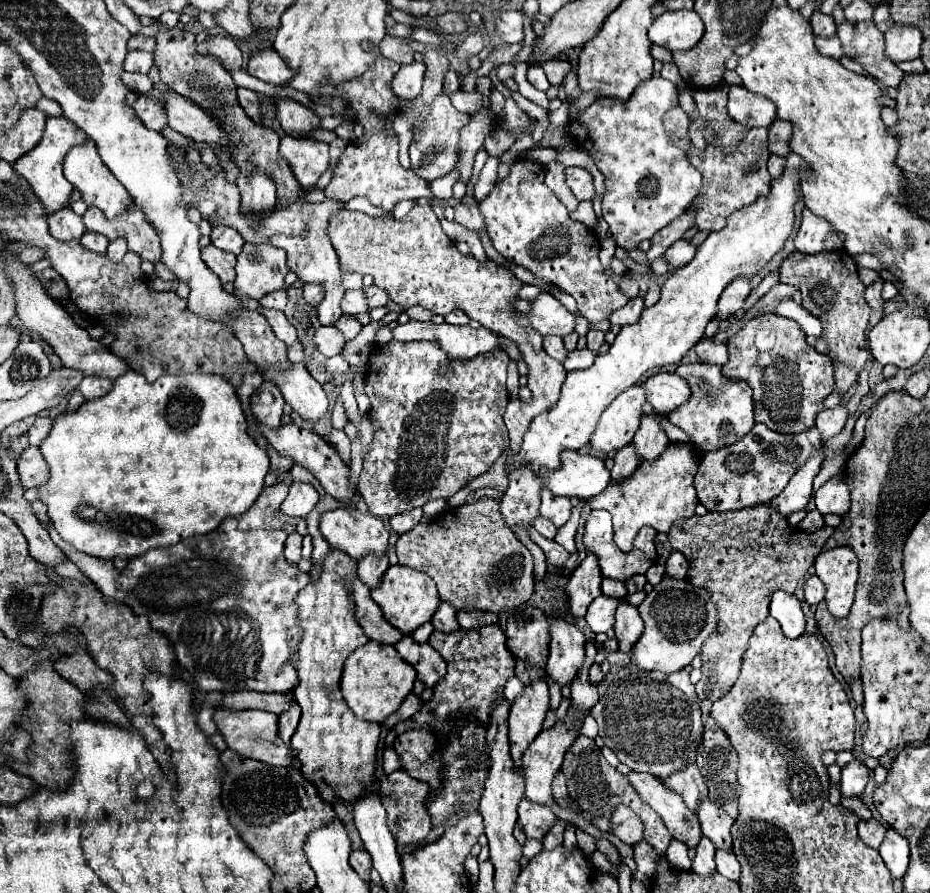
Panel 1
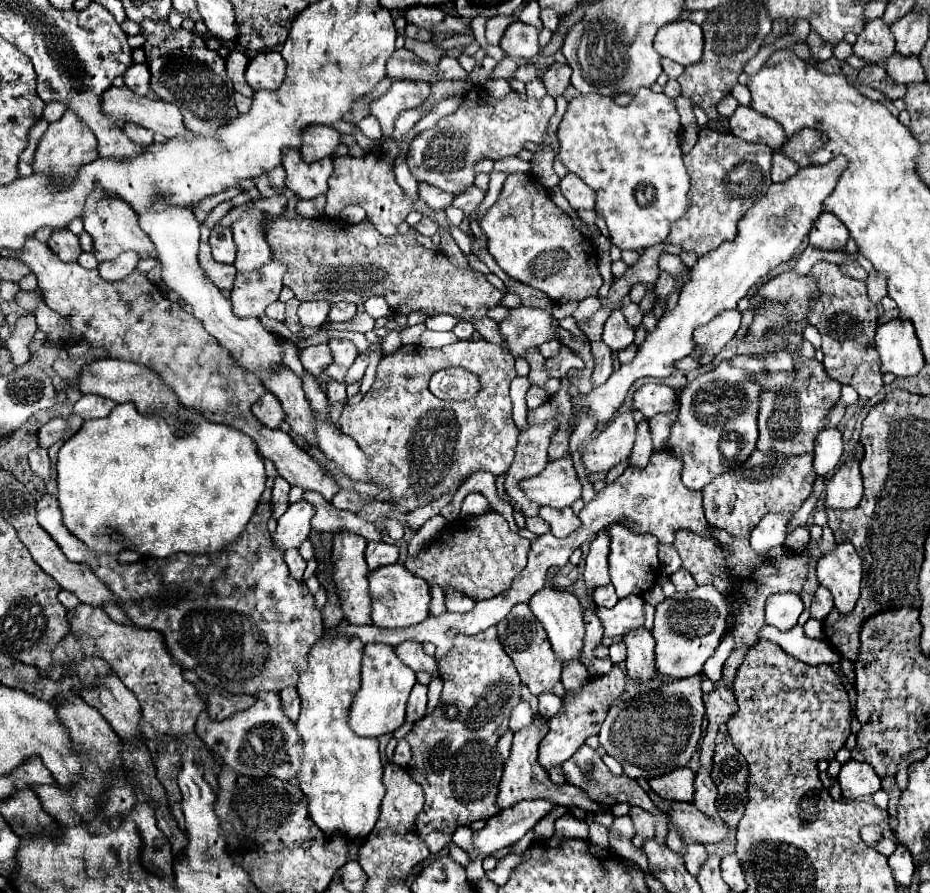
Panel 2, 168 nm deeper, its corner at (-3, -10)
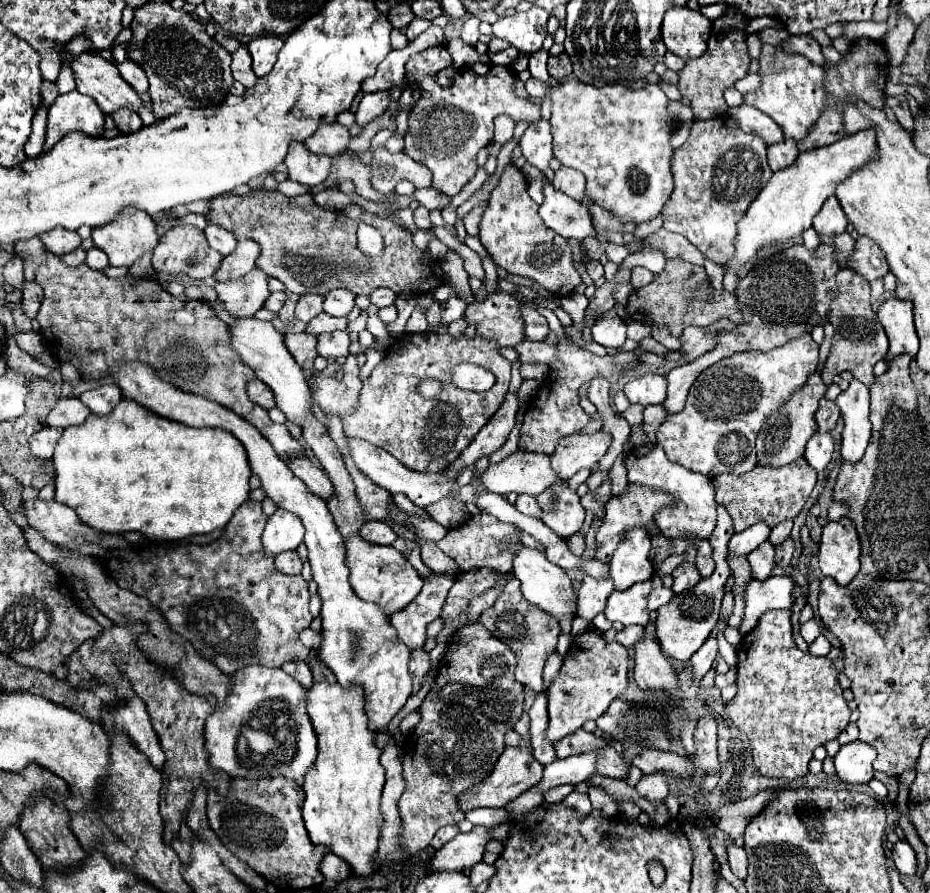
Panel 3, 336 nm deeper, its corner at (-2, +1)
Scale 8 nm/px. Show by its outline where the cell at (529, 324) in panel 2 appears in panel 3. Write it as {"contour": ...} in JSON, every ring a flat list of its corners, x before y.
{"contour":[[493,292,483,302,475,300,467,306,463,318,475,324,475,332,499,346,517,346,525,340,519,302,507,292]]}

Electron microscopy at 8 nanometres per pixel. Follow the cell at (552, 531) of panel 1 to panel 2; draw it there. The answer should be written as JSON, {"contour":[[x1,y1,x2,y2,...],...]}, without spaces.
{"contour":[[534,517,534,519,526,519,526,527,534,533,534,535,544,535,550,531,550,527,540,519,540,517]]}

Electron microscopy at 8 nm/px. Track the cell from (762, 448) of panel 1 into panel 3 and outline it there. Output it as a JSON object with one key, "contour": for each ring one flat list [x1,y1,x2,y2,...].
{"contour":[[805,458,795,460,793,464,787,464,785,468,761,468,755,466,751,472,735,476,735,474,721,474,713,478,713,484,717,488,717,504,725,504,729,510,735,530,743,532,751,524,765,522,767,526,777,526,779,522,795,518,801,508,805,506,813,486,817,482,817,474,809,464,805,464]]}

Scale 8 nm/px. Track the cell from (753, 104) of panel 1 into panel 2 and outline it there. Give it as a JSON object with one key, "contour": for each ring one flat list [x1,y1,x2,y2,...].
{"contour":[[740,105,734,111,734,115,728,119,728,125,730,125,730,131,740,139,752,141,752,143,766,143,772,149,782,147,782,143,786,141,784,129,778,127,774,119,756,113,752,107]]}

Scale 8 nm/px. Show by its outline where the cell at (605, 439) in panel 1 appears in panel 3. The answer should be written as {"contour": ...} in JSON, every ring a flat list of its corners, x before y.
{"contour":[[605,430,565,436,551,454,551,466,561,480,569,480,581,468,593,468,605,456,609,446,611,436]]}

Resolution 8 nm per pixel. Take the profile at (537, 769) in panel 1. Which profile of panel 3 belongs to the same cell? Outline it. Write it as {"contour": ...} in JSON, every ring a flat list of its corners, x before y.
{"contour":[[587,630,573,638,569,652,565,654,565,662,557,676,551,680,545,690,549,700,549,728,547,740,557,742,567,734,581,728,587,720,597,720,613,700,621,698,629,680,629,652,619,642,605,642,603,634,595,630]]}

